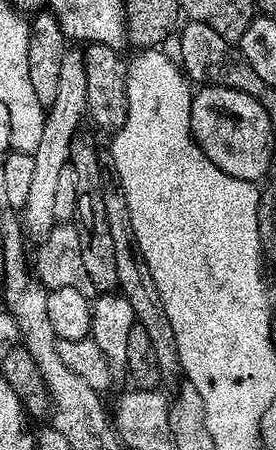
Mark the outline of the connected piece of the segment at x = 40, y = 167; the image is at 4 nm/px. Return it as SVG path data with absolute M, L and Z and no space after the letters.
M71 46L68 47L65 57L61 60L57 95L46 111L41 142L38 143L35 153L32 153L34 158L32 183L26 198L26 205L19 214L20 227L28 241L41 242L50 234L56 223L53 203L55 202L58 176L63 166L70 163L71 144L76 139L78 133L76 130L81 120L85 118L87 100L84 51L80 47Z

